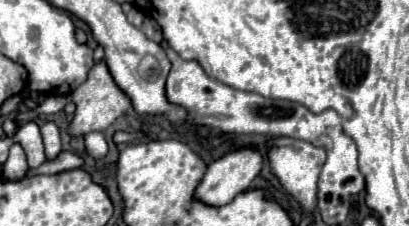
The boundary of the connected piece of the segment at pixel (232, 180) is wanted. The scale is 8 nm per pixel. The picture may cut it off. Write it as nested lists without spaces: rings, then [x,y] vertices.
[[[233,150],[211,162],[193,198],[207,206],[225,206],[237,194],[245,192],[263,166],[263,156],[253,150]]]

